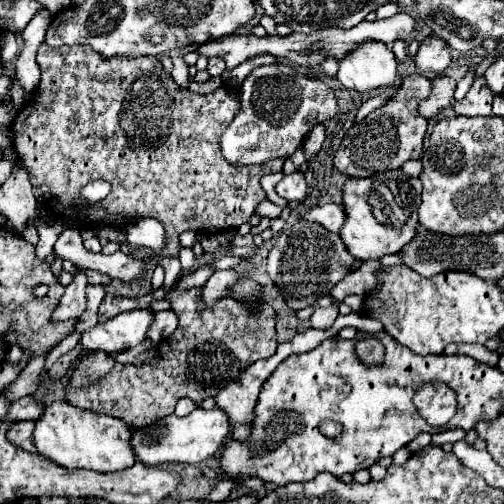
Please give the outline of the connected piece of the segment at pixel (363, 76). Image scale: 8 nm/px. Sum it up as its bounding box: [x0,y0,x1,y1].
[337,40,397,92]

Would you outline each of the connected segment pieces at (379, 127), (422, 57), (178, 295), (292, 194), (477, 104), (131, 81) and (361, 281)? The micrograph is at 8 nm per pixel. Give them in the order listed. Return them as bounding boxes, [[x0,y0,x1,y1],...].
[[333,74,431,178],[415,34,451,74],[61,288,275,432],[277,172,307,202],[456,76,495,117],[11,42,283,256],[329,260,379,302]]

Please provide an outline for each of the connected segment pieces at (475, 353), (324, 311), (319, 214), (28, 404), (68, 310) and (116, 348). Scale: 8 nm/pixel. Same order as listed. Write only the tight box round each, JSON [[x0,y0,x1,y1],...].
[[445,344,499,366],[311,306,339,330],[301,204,343,232],[4,396,43,421],[53,266,87,320],[81,310,153,352]]

